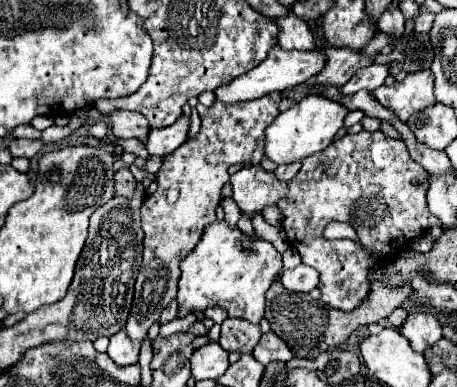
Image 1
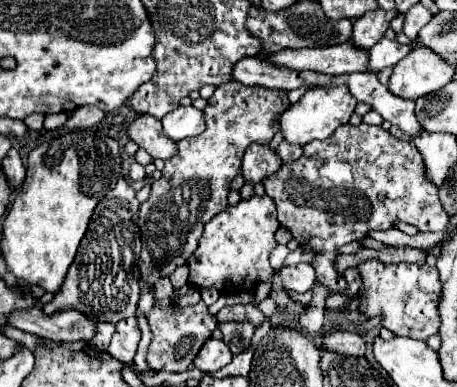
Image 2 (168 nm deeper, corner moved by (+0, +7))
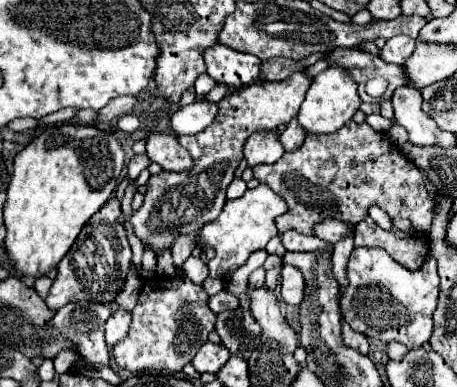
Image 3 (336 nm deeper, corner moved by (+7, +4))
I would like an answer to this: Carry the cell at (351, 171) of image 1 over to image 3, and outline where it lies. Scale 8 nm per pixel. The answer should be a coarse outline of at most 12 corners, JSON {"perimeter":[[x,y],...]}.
{"perimeter":[[386,133],[306,135],[254,177],[278,231],[356,225],[370,205],[428,233],[424,177]]}

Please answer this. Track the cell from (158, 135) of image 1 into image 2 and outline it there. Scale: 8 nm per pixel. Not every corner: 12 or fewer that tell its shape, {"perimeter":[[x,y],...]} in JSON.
{"perimeter":[[179,106],[161,120],[179,142],[205,130],[203,112]]}

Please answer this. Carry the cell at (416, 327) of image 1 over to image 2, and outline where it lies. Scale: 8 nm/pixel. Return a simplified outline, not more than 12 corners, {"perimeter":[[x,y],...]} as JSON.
{"perimeter":[[359,266],[361,312],[397,336],[427,340],[441,324],[437,268]]}

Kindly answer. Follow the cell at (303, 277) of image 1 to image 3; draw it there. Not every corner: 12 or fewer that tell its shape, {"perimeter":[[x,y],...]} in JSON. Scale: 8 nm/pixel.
{"perimeter":[[282,267],[282,299],[298,305],[304,277],[296,267]]}

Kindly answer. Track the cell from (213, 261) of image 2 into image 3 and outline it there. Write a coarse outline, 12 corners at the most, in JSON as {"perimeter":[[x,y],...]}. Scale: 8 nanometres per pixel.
{"perimeter":[[268,185],[226,201],[198,235],[210,277],[228,277],[278,235]]}

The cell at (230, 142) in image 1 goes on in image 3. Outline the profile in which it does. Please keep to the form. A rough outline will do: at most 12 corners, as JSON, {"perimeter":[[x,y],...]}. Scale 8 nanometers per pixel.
{"perimeter":[[312,77],[254,83],[178,137],[190,173],[148,179],[134,233],[160,253],[216,219],[246,139],[298,113]]}

